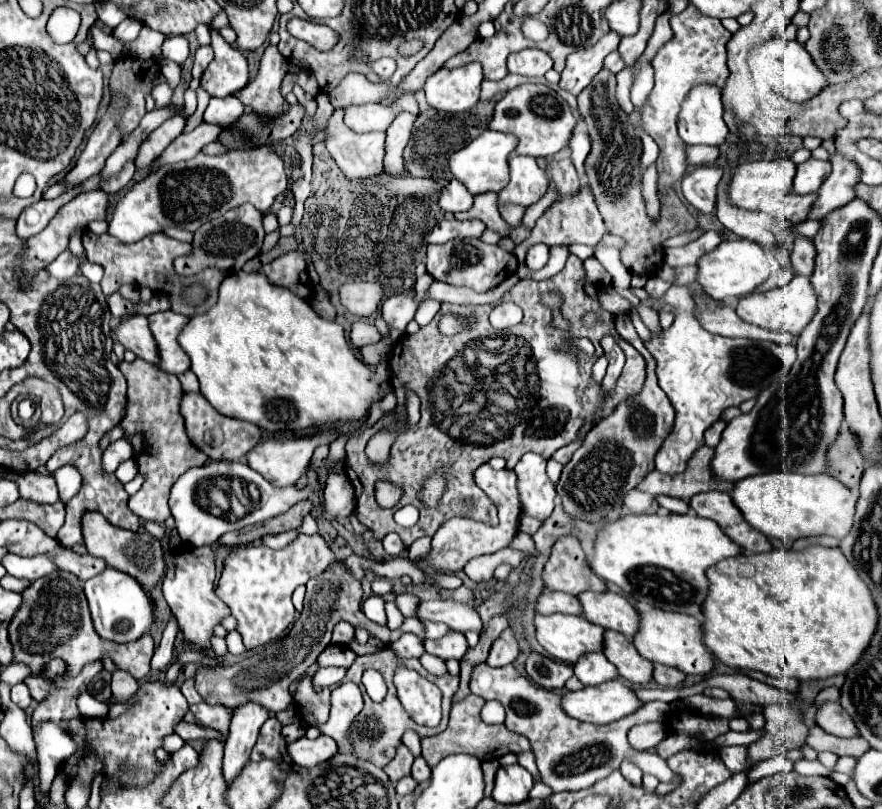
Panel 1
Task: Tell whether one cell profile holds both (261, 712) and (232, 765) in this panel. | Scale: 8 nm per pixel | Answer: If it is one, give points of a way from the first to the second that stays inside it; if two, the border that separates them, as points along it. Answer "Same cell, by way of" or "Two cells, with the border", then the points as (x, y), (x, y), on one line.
Same cell, by way of (243, 737)

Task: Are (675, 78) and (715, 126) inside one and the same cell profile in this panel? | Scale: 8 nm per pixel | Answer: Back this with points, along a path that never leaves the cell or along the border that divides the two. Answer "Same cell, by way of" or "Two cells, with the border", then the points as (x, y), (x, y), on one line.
Two cells, with the border (677, 124), (678, 114), (688, 90), (691, 90), (694, 86), (703, 85), (703, 83), (717, 85), (719, 88)

